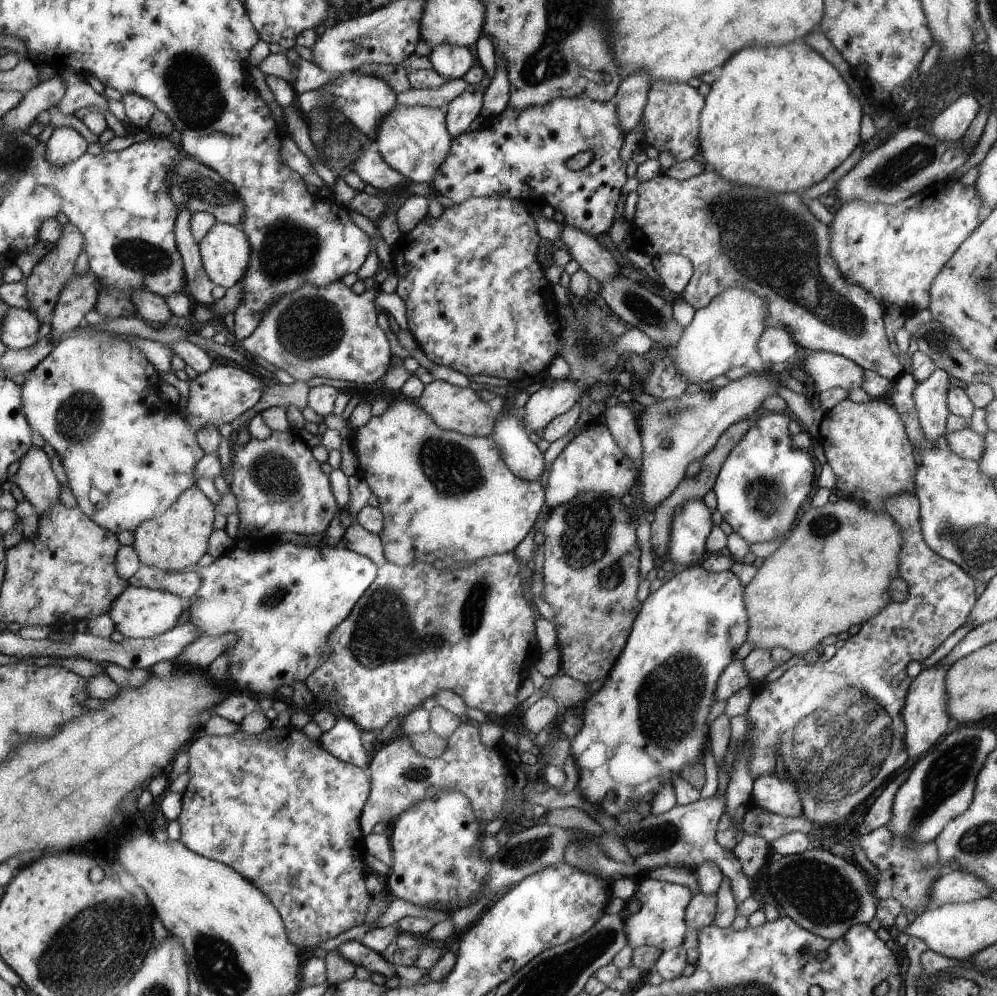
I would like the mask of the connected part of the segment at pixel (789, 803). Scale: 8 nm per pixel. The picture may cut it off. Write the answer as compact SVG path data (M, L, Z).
M774 774L758 776L753 783L751 800L756 807L786 818L804 815L804 802L801 800L793 778L778 778Z

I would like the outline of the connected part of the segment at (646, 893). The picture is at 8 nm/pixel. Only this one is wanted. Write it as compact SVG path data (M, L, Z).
M642 876L639 878L638 890L634 898L642 903L640 910L636 914L624 911L626 937L632 949L650 945L664 951L683 944L684 933L688 930L685 911L689 907L690 900L693 899L692 890L688 886Z

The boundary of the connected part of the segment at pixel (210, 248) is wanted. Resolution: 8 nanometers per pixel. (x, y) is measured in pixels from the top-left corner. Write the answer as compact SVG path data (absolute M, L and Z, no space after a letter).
M214 222L198 246L201 260L215 286L233 287L250 263L250 241L241 225Z

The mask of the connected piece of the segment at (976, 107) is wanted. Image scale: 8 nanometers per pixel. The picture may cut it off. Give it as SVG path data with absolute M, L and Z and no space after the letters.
M964 94L952 102L944 112L941 112L930 130L930 136L940 142L958 142L978 116L981 105L975 94Z

